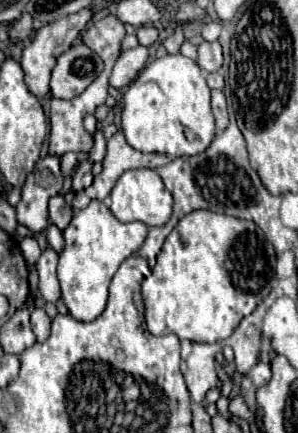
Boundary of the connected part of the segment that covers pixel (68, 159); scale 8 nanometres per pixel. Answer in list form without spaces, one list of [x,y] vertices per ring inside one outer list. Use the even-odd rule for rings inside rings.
[[[65,153],[61,157],[61,171],[65,175],[65,181],[67,181],[67,187],[69,187],[69,179],[71,179],[71,171],[77,167],[79,163],[79,153]]]

